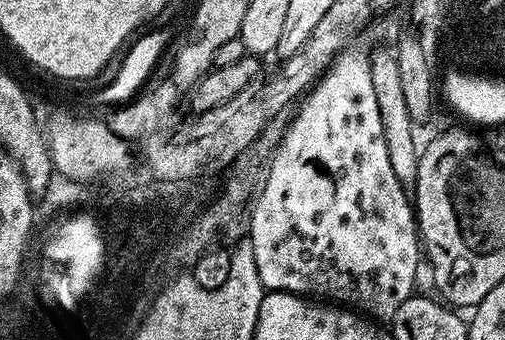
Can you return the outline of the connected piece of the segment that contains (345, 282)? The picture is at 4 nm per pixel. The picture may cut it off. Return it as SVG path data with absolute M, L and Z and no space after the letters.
M355 45L340 51L331 60L327 70L302 96L298 107L288 126L288 131L272 153L271 164L267 167L268 180L265 181L264 187L254 198L251 208L249 238L253 245L253 255L257 261L257 273L267 291L289 291L293 295L322 297L324 300L334 301L336 304L364 317L370 317L372 320L389 321L393 317L393 313L397 313L397 309L401 309L401 305L410 299L416 290L415 278L419 275L419 259L421 263L421 236L412 200L401 185L401 181L397 181L397 173L393 173L393 165L389 165L389 149L385 149L385 137L381 129L381 113L377 109L377 93L373 93L371 60L368 52L358 51Z

